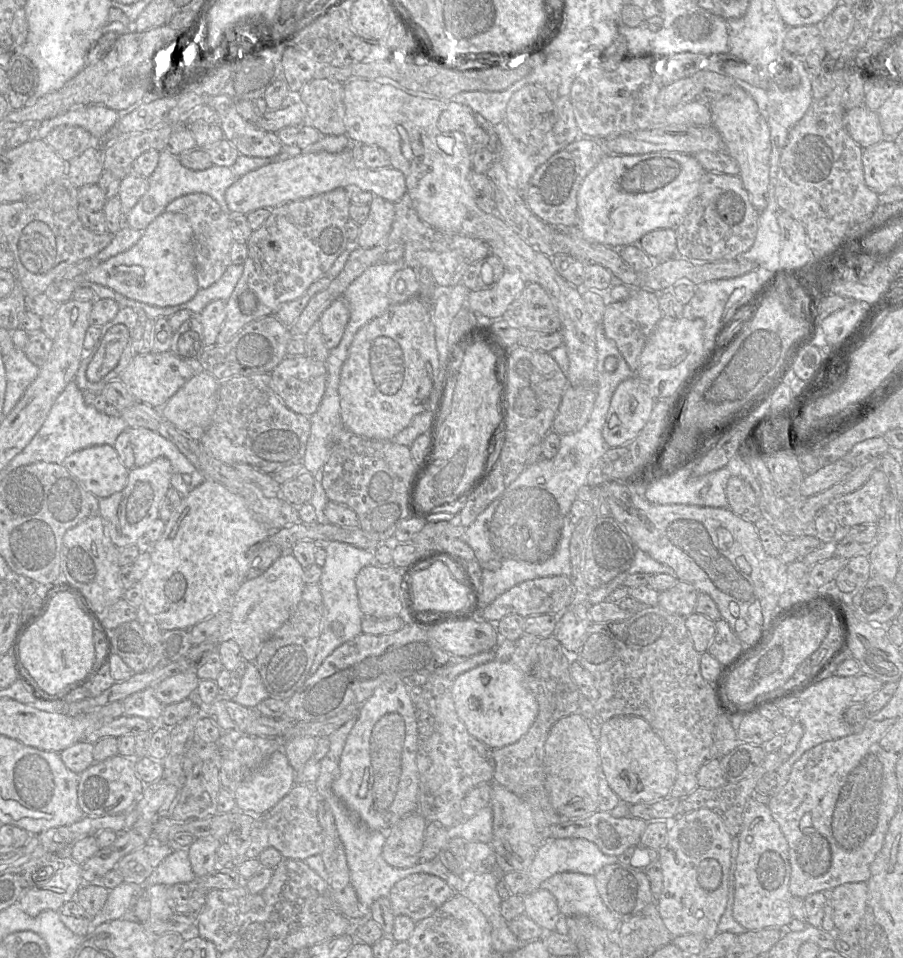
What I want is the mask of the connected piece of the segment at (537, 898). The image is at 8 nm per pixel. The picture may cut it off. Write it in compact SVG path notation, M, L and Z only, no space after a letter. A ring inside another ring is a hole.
M536 887L524 896L524 914L545 932L554 932L562 916L554 895L541 887Z

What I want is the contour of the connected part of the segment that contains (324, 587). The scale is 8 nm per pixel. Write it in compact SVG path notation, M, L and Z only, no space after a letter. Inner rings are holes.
M339 541L315 543L317 547L322 547L326 551L327 556L326 562L322 567L322 576L319 582L323 599L322 631L318 640L316 656L309 671L309 676L316 673L323 661L332 654L335 649L362 633L361 622L365 616L359 606L356 587L356 577L359 571L366 566L378 568L386 567L378 562L374 555L374 550L361 549ZM334 621L339 621L343 624L343 635L337 636L333 633L331 624Z

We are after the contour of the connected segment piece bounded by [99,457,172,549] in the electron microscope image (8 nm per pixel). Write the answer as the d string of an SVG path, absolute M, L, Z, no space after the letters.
M159 457L143 467L130 469L127 485L122 491L99 499L99 515L109 537L118 548L135 544L159 517L160 505L171 487L171 477L171 462L165 457Z

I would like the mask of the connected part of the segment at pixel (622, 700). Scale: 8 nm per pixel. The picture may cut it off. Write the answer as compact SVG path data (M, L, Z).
M658 605L645 606L621 621L593 622L577 648L577 661L593 675L599 690L599 699L594 703L599 723L618 715L644 718L674 756L677 777L670 796L679 799L698 787L699 769L714 758L714 731L719 715L715 691L702 677L700 653L694 648L685 621L685 617L672 614Z

